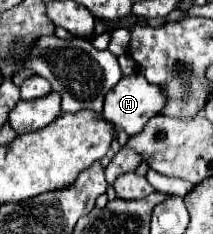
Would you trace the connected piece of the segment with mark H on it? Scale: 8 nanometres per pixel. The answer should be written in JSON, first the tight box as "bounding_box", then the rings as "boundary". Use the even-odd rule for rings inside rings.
{"bounding_box":[102,73,166,135],"boundary":[[[132,73],[106,93],[102,117],[108,123],[112,123],[118,131],[126,131],[128,135],[136,135],[136,131],[142,131],[142,127],[148,123],[148,119],[152,119],[154,115],[158,115],[164,109],[164,103],[166,103],[166,97],[158,85],[148,83],[142,73]]]}

